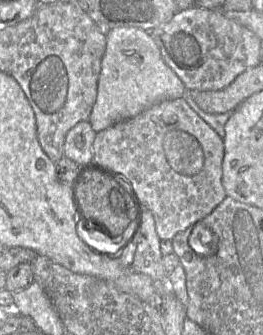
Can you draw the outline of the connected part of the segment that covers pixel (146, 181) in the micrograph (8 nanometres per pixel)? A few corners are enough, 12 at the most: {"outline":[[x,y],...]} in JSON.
{"outline":[[183,98],[97,132],[161,241],[227,197],[223,139]]}

